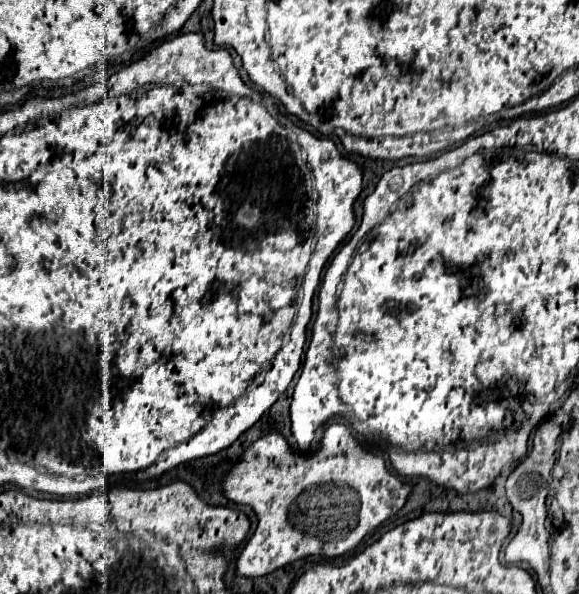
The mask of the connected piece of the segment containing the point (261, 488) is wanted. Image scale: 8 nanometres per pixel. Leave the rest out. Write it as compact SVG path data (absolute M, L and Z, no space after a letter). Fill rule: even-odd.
M341 422L328 424L320 441L320 449L314 455L294 455L280 433L270 433L258 439L242 453L240 461L232 467L222 483L222 489L230 501L250 505L258 515L258 527L236 561L238 573L246 577L262 577L288 561L320 555L324 547L326 557L340 557L352 551L384 519L402 509L410 493L408 487L402 487L398 477L392 477L384 465L384 459L361 444L350 427Z

